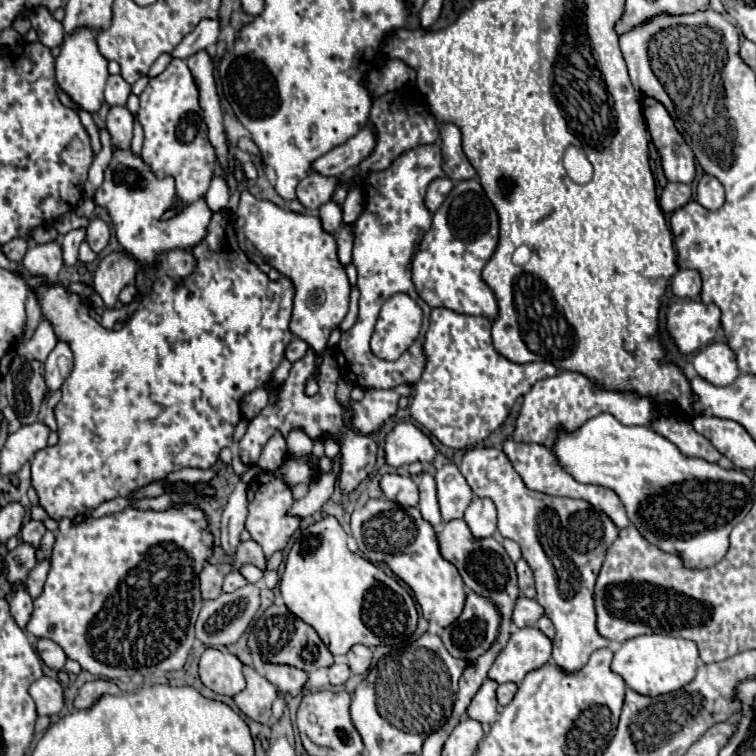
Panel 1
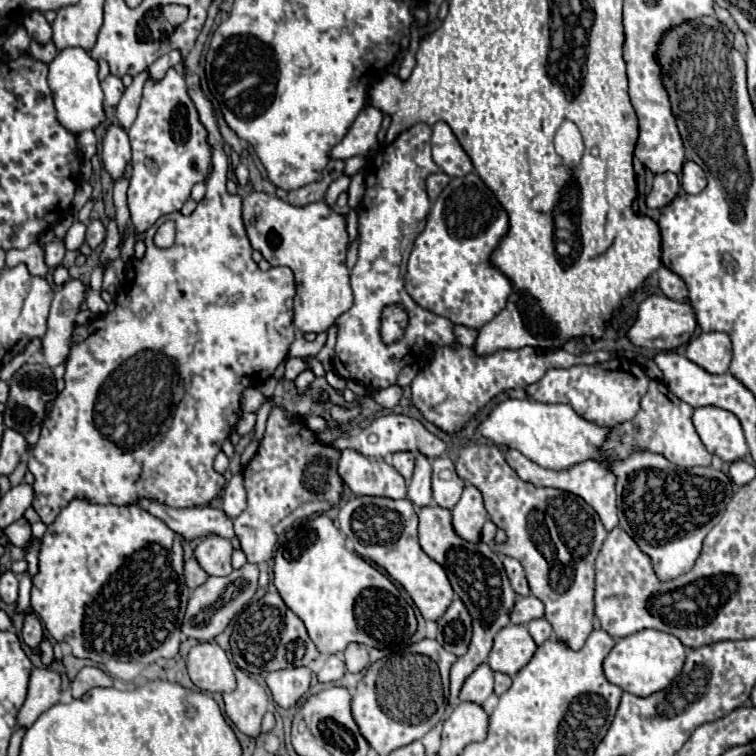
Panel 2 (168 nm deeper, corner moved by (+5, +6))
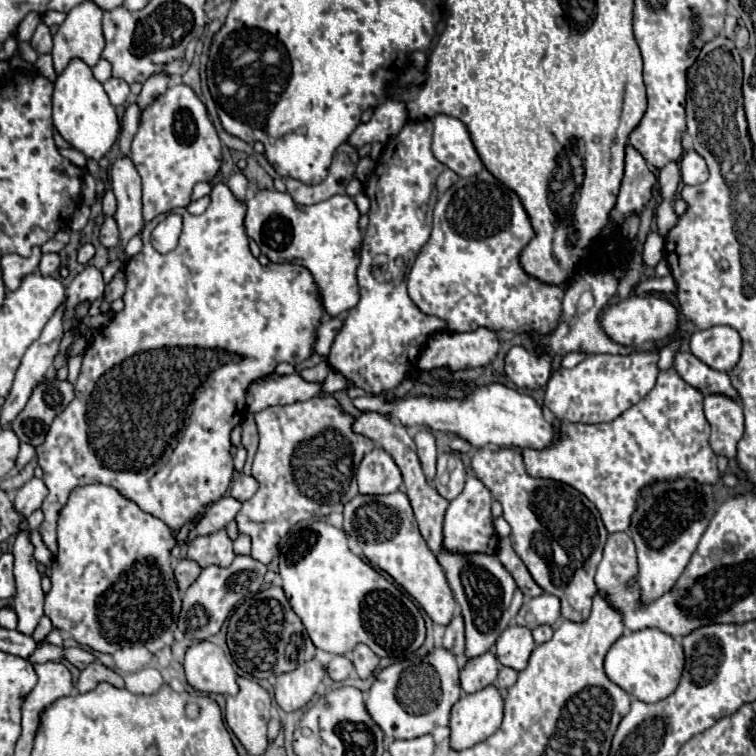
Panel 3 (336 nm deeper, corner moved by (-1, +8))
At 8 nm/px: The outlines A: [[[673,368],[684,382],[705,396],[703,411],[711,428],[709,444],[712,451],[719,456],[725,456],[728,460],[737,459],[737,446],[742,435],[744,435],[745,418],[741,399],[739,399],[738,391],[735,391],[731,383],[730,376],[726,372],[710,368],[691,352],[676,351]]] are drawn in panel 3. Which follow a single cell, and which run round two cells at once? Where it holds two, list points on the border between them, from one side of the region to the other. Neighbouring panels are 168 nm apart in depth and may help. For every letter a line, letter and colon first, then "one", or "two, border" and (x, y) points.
A: two, border (705, 397), (711, 393), (721, 393), (740, 403)

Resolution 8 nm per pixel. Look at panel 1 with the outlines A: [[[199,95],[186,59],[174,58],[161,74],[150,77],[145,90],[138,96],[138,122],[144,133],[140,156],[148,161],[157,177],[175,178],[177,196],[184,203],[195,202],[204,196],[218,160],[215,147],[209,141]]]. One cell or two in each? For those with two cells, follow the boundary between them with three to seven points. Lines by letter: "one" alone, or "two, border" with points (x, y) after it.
A: one

